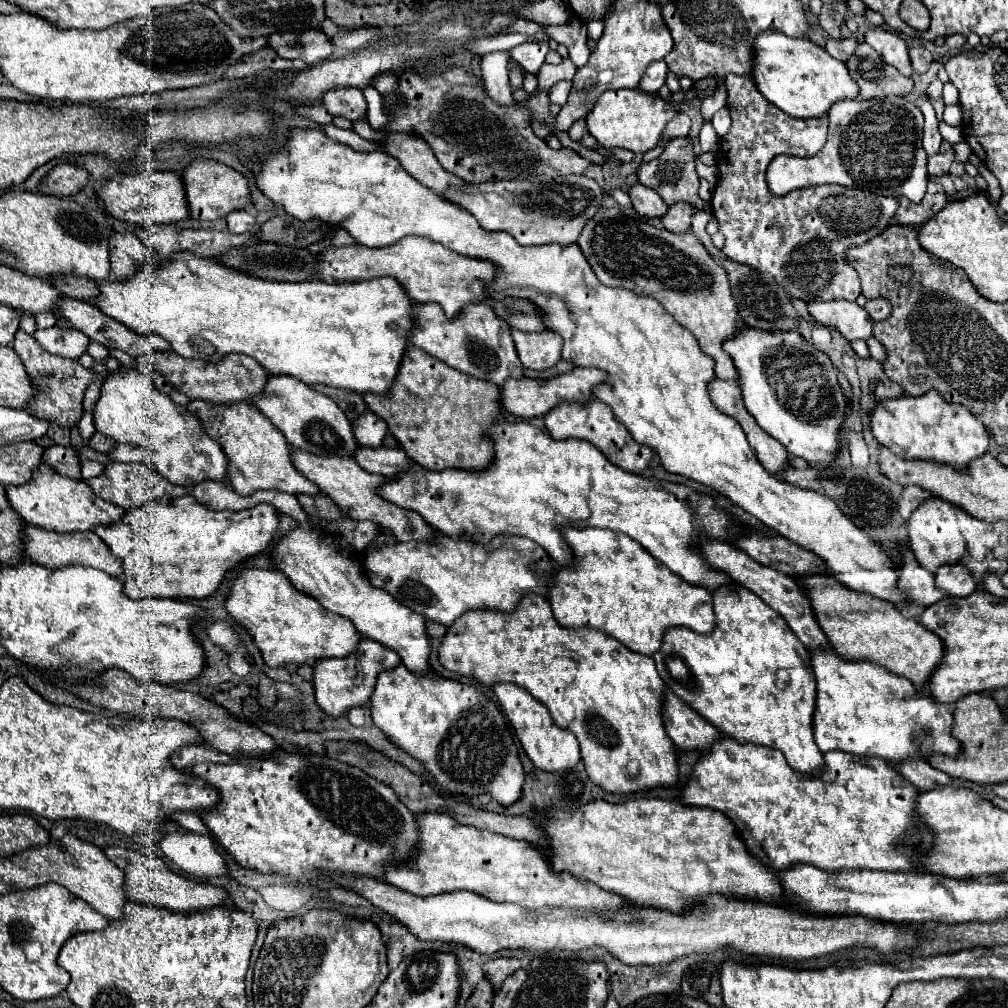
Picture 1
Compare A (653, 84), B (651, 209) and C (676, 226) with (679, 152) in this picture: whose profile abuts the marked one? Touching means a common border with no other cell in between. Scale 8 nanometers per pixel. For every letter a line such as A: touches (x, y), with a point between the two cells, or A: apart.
A: apart
B: touches (654, 191)
C: touches (683, 201)

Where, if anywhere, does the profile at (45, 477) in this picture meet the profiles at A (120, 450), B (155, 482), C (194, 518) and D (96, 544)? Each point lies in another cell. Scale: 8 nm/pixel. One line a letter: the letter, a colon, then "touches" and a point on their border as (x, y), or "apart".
A: apart
B: touches (102, 498)
C: touches (111, 523)
D: touches (57, 531)

